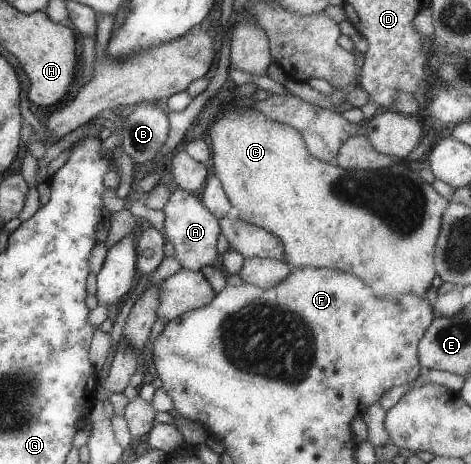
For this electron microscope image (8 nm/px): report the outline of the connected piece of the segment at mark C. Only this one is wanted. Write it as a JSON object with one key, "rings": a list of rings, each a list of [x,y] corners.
{"rings":[[[235,102],[227,104],[224,110],[220,111],[221,115],[212,118],[204,127],[209,133],[212,145],[210,171],[220,179],[231,205],[238,208],[240,220],[275,233],[284,244],[284,261],[292,264],[294,270],[306,267],[334,266],[342,272],[352,273],[354,276],[360,277],[360,280],[366,281],[379,297],[402,296],[402,294],[426,297],[426,292],[430,289],[432,278],[434,278],[435,248],[443,230],[443,216],[447,212],[449,201],[420,176],[419,168],[410,170],[410,168],[402,166],[400,162],[393,166],[390,165],[388,168],[367,171],[340,168],[333,162],[318,160],[312,156],[299,129],[268,120],[263,113],[252,110],[250,105],[247,105],[244,111],[238,111],[235,105],[237,105]]]}

